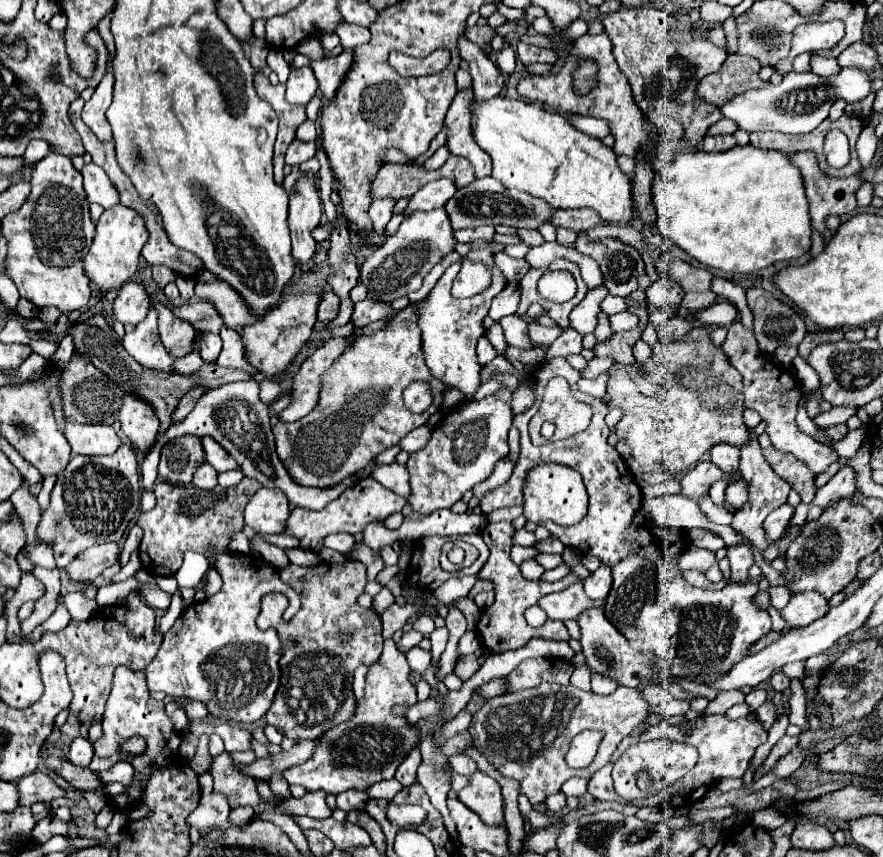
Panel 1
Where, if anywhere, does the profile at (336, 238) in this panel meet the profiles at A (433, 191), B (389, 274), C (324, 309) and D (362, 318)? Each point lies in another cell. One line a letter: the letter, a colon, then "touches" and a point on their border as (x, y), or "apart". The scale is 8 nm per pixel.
A: apart
B: touches (359, 272)
C: touches (339, 302)
D: touches (352, 311)

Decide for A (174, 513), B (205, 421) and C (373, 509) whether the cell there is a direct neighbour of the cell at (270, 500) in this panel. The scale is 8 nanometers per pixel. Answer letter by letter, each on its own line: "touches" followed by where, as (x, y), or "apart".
A: touches (246, 504)
B: touches (281, 492)
C: touches (287, 520)

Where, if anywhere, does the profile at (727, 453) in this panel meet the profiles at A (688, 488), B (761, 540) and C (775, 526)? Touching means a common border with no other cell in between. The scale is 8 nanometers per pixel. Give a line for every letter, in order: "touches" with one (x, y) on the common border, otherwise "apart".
A: touches (721, 469)
B: touches (739, 460)
C: apart

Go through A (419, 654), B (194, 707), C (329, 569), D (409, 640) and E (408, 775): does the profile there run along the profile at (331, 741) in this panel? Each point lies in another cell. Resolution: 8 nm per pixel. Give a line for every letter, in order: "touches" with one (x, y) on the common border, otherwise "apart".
A: touches (407, 662)
B: apart
C: touches (379, 655)
D: touches (399, 650)
E: touches (403, 760)

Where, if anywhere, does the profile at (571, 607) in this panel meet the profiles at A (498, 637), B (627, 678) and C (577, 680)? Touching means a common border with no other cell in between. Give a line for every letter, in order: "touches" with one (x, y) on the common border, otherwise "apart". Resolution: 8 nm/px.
A: touches (557, 591)
B: touches (588, 608)
C: apart

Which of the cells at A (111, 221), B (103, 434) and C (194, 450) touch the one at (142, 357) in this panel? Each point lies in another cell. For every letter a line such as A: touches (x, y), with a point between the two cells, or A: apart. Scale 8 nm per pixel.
A: apart
B: apart
C: apart

